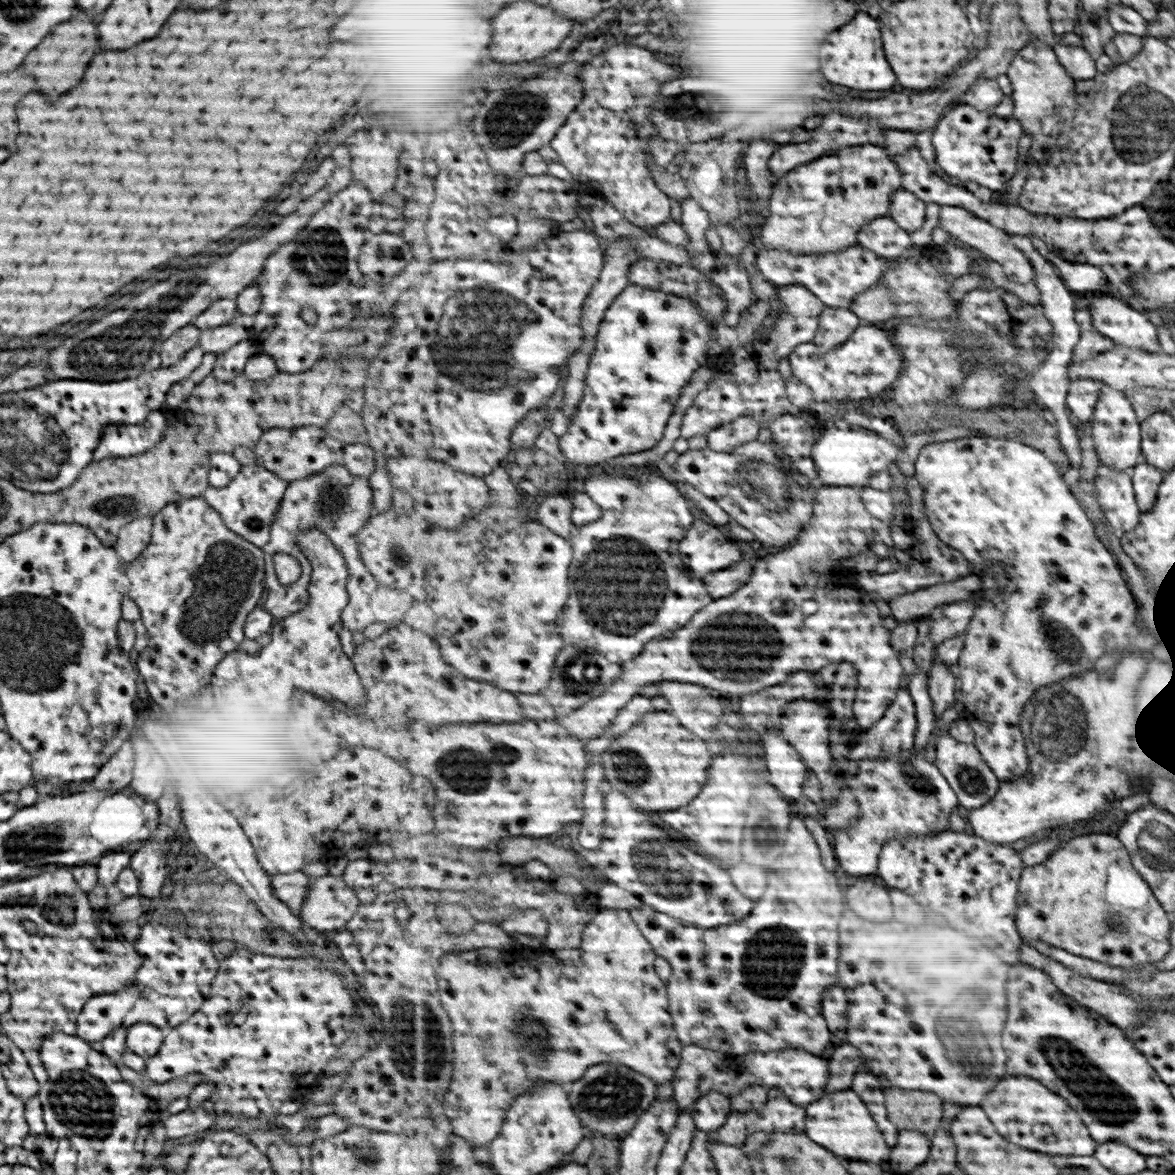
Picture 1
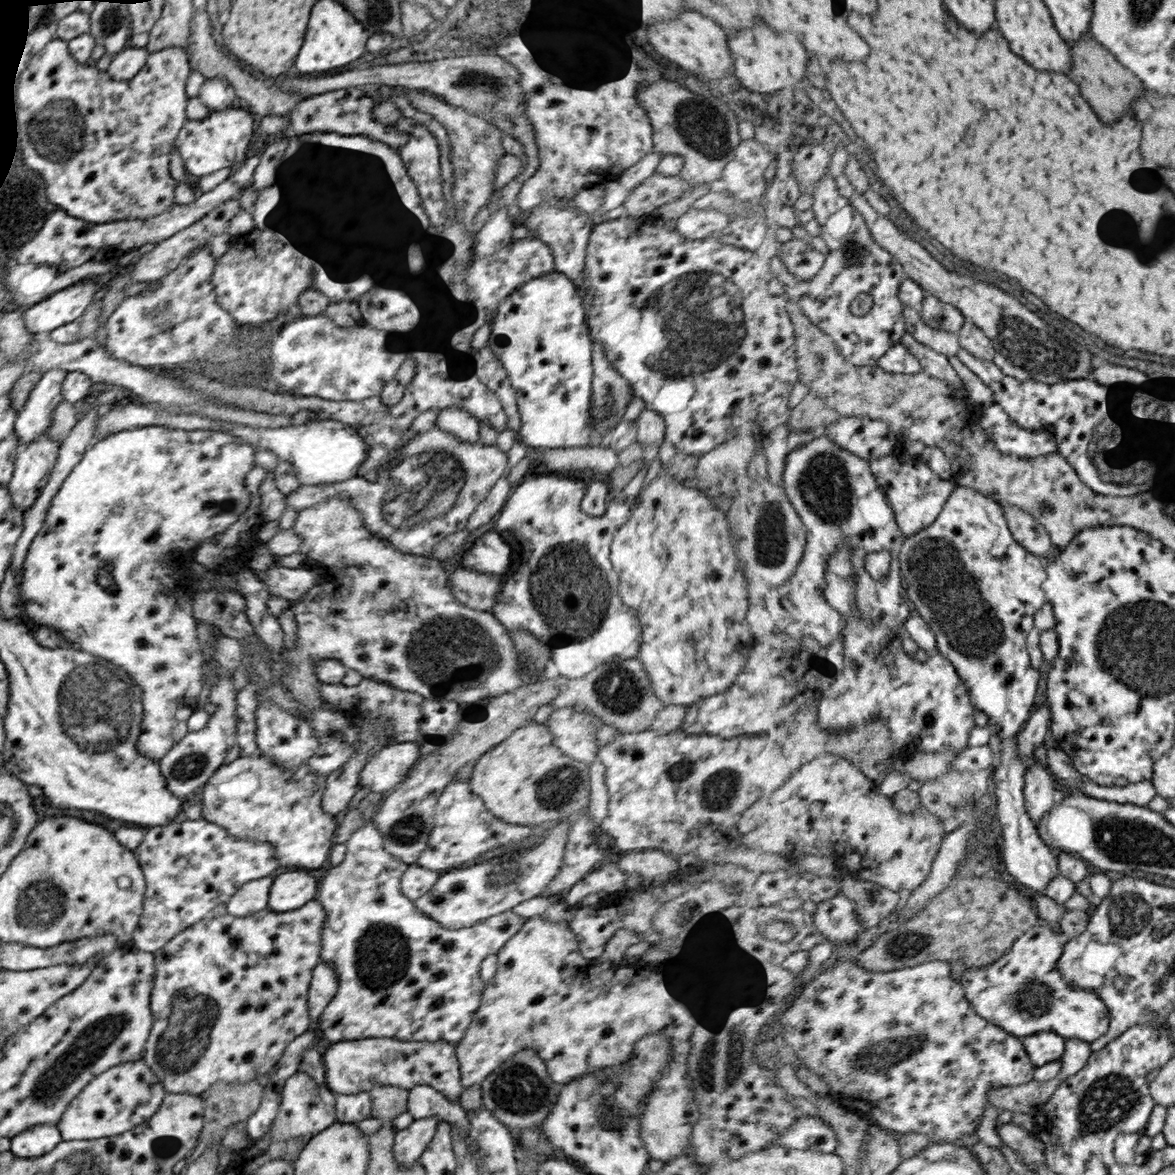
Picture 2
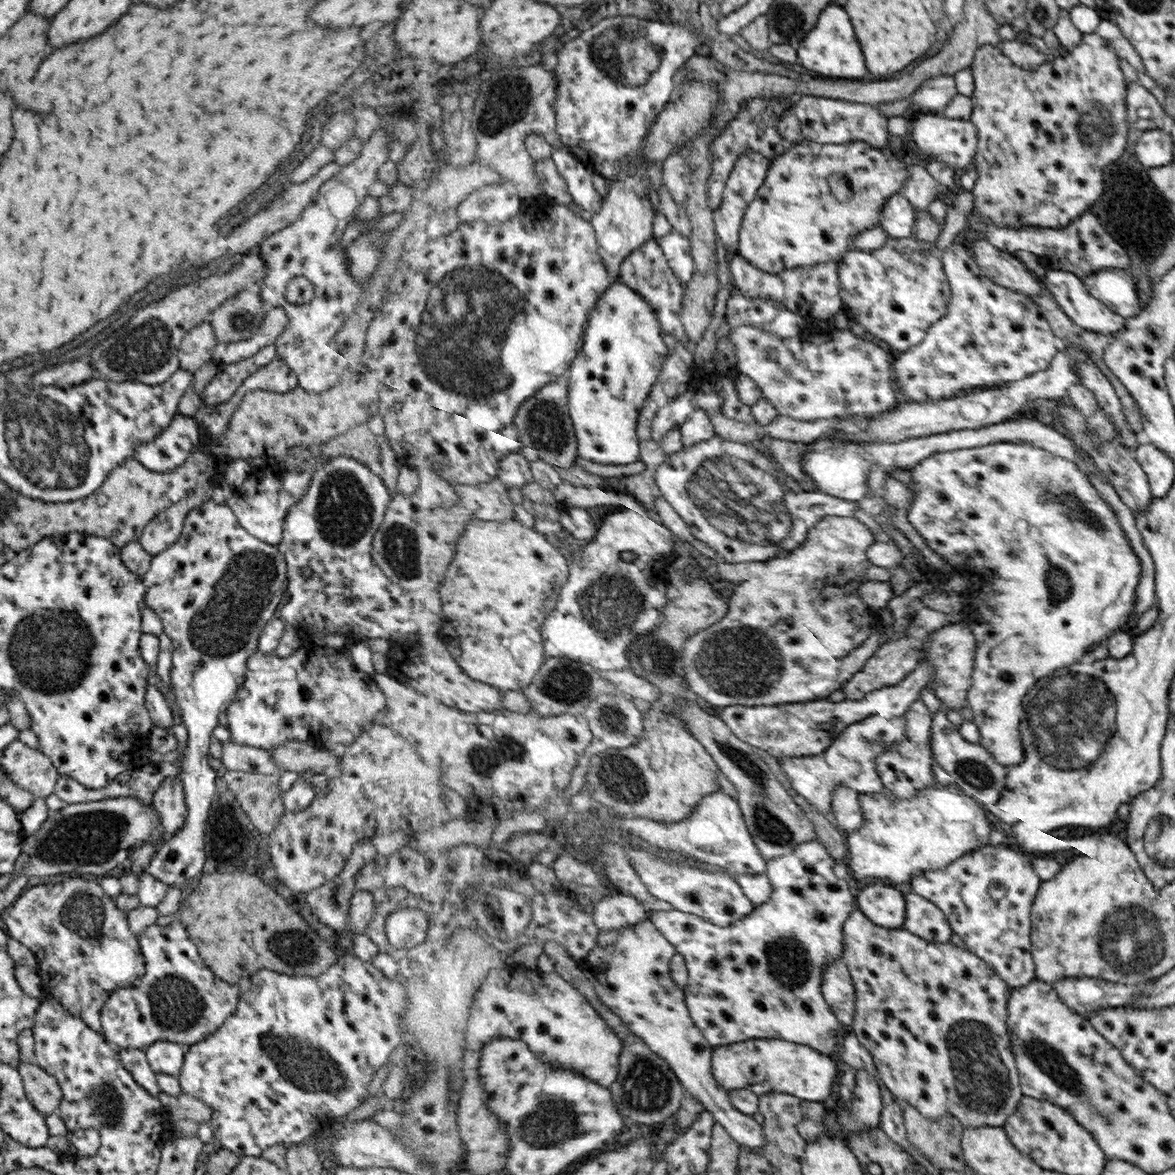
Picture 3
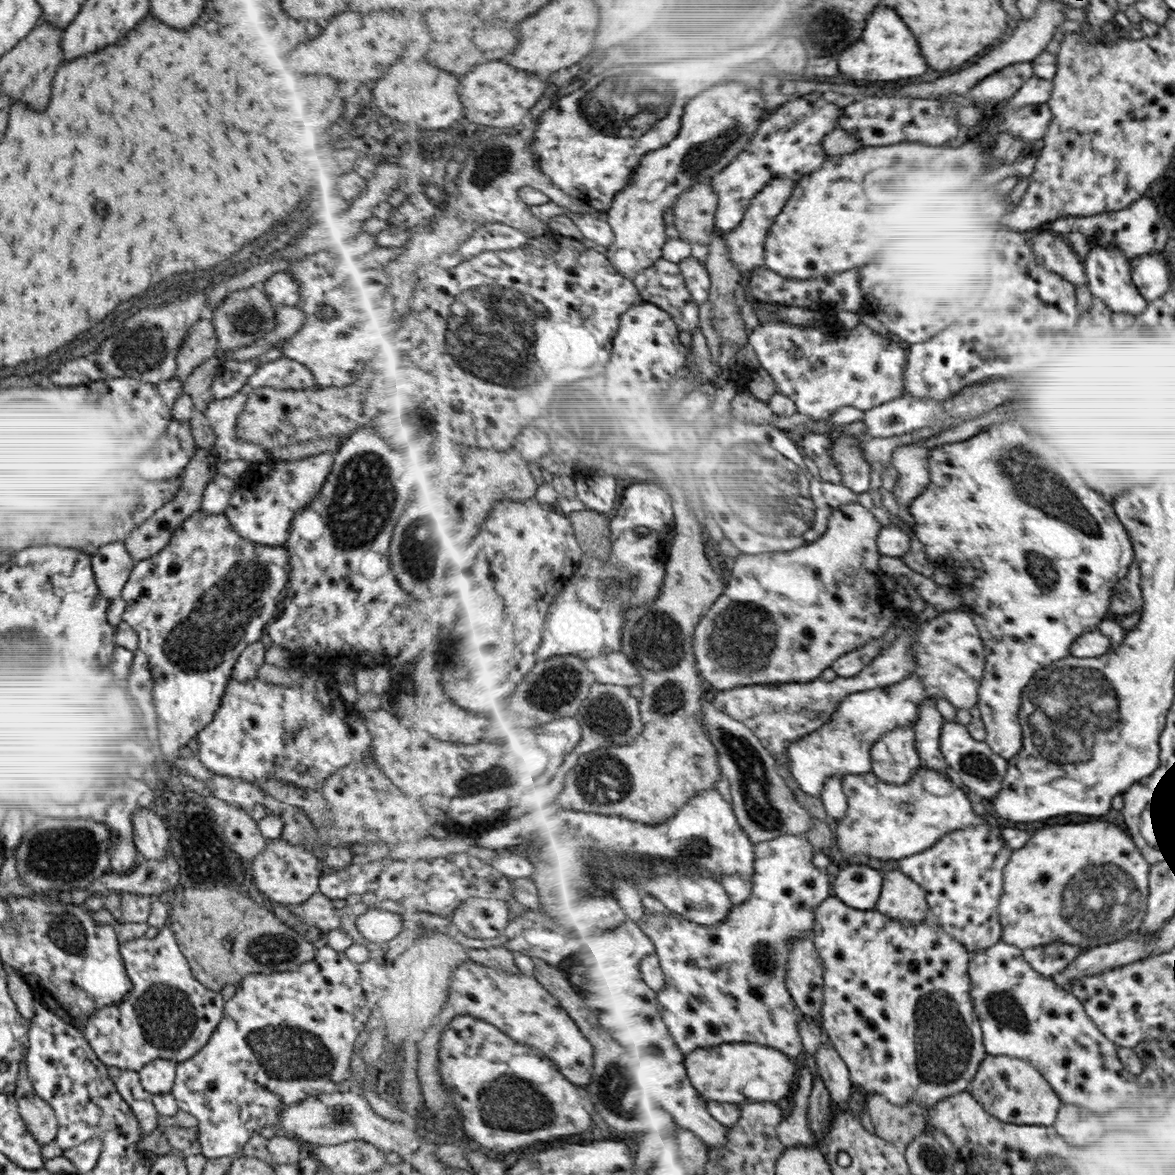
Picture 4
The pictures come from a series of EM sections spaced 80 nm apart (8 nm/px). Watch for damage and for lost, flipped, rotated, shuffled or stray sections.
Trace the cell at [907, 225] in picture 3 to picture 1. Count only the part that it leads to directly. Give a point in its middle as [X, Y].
[908, 211]

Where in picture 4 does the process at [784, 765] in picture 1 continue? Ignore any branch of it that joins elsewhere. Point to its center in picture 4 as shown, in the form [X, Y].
[842, 749]

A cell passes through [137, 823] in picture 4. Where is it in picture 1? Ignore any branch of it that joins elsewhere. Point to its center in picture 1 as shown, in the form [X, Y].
[149, 777]

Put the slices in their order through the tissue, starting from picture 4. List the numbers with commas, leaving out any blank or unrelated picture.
4, 3, 2, 1

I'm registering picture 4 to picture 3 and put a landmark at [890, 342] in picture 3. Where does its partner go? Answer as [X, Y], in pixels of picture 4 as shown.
[912, 333]

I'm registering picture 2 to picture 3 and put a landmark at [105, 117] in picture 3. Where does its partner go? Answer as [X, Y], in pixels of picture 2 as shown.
[1028, 153]

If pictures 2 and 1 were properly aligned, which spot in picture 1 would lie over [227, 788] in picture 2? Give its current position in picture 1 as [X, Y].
[935, 799]

